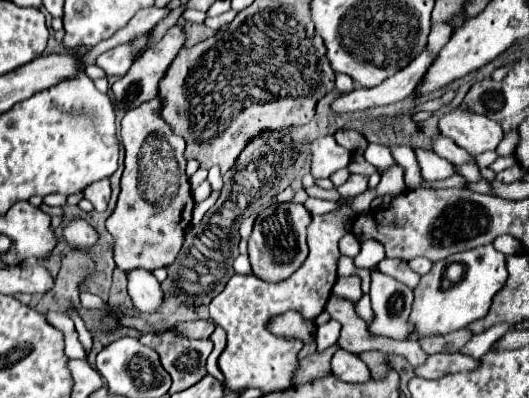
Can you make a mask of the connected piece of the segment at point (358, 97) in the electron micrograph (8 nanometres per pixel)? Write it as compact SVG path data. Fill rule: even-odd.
M425 47L405 69L401 69L393 77L385 79L381 85L371 87L371 89L355 89L349 95L337 97L333 101L333 111L337 111L337 113L357 111L357 109L361 111L361 109L401 101L419 87L419 83L423 81L425 73L433 61L435 61L435 55Z

